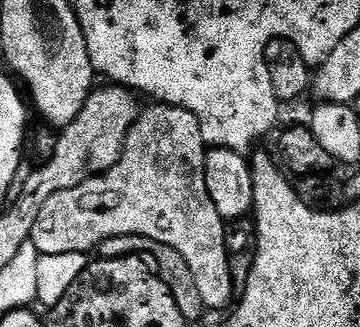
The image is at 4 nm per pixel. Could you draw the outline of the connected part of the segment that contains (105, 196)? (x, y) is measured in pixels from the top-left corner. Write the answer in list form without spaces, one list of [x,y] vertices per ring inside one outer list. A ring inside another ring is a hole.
[[[166,103],[148,106],[152,107],[145,111],[143,108],[137,114],[124,142],[120,160],[113,167],[74,189],[54,193],[54,197],[50,197],[50,201],[46,201],[42,209],[38,209],[31,240],[41,255],[57,255],[75,251],[95,252],[102,241],[115,235],[150,237],[150,241],[170,245],[170,249],[176,249],[182,255],[186,265],[190,267],[190,273],[194,275],[194,285],[198,287],[198,293],[202,293],[205,308],[212,310],[213,307],[216,311],[223,307],[231,308],[234,290],[227,265],[226,221],[218,213],[214,201],[210,201],[210,193],[206,193],[206,144],[202,137],[200,119],[186,109],[170,107]]]

